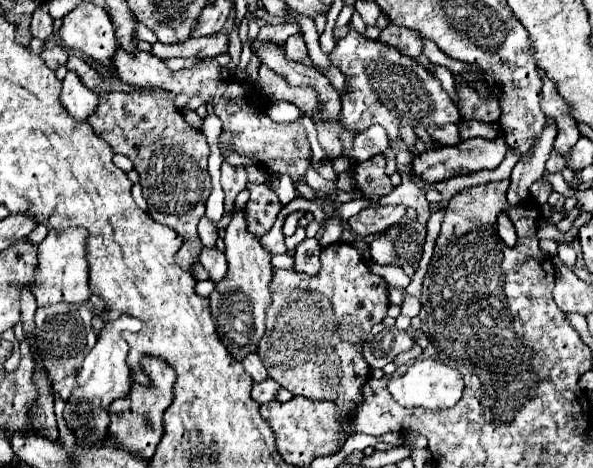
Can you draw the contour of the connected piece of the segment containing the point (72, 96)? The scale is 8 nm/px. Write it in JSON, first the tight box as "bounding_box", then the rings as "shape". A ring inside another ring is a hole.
{"bounding_box":[61,71,95,121],"shape":[[[67,71],[67,77],[63,79],[61,103],[71,117],[87,121],[87,115],[95,109],[95,93],[83,85],[75,71]]]}

